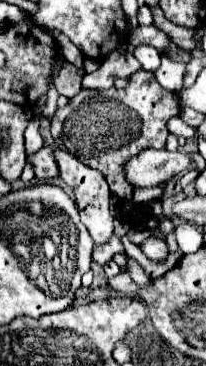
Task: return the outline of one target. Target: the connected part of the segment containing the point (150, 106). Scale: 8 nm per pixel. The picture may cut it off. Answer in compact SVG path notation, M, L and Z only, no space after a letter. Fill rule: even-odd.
M137 71L129 77L129 85L125 89L111 87L105 91L79 91L79 95L75 95L63 109L57 109L53 115L51 135L59 149L83 159L89 167L99 169L121 199L123 213L133 219L135 225L145 225L151 213L147 211L147 205L129 203L133 187L125 183L125 175L121 175L121 163L145 147L165 149L169 135L167 121L177 115L181 115L177 93L163 89L153 73Z

